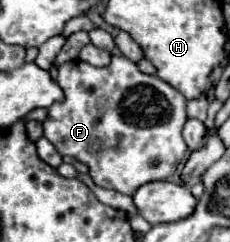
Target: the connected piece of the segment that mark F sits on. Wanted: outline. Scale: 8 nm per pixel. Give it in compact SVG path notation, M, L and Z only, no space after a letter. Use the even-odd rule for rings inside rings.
M112 55L108 67L94 67L78 59L62 63L58 69L58 85L62 87L66 99L48 109L48 117L42 123L44 135L62 157L72 157L88 165L90 177L96 185L132 195L132 191L144 183L168 179L176 173L178 165L184 163L188 155L188 147L182 139L186 99L160 77L138 71L138 67L124 55Z

